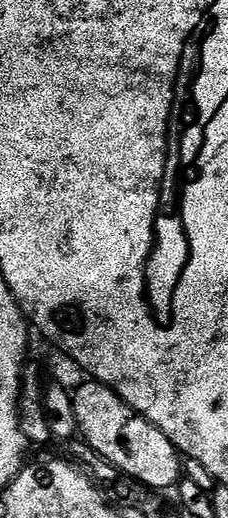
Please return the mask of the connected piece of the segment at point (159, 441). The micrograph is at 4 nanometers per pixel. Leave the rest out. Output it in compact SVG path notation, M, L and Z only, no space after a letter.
M95 380L85 383L74 390L72 400L83 441L93 446L121 475L137 478L141 487L149 491L168 490L171 486L173 489L182 477L182 455L176 445L154 423L147 422L125 404L109 386Z

